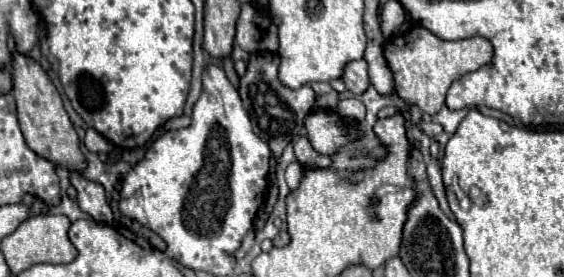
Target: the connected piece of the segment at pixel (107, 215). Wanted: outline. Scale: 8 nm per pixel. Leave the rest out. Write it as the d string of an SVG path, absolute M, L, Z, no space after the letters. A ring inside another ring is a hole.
M70 171L70 183L78 191L78 205L84 213L92 215L98 223L110 225L112 223L112 211L108 207L108 201L104 197L104 187L96 181L86 179L80 171Z

